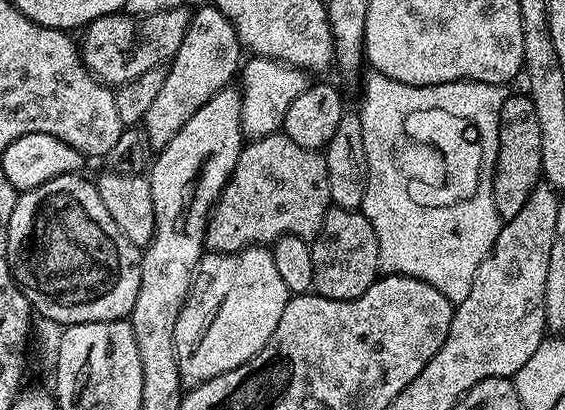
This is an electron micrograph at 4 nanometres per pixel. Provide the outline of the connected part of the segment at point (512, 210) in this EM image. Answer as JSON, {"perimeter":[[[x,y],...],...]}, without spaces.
{"perimeter":[[[509,93],[502,104],[500,113],[500,131],[498,132],[498,156],[492,187],[494,188],[494,208],[498,208],[498,216],[504,222],[514,220],[518,216],[522,204],[530,196],[530,192],[541,181],[540,165],[542,164],[542,128],[538,128],[538,112],[534,112],[534,104],[527,93]]]}

